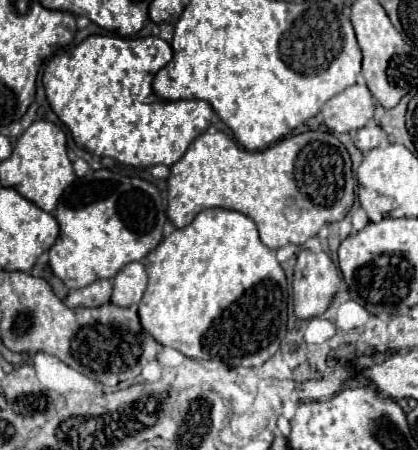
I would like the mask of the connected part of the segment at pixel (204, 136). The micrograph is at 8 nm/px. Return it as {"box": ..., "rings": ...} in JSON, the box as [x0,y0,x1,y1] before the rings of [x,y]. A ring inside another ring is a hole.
{"box":[167,131,355,249],"rings":[[[205,131],[189,145],[187,153],[175,165],[171,165],[167,189],[167,215],[175,227],[189,225],[195,215],[207,207],[233,209],[251,217],[257,223],[261,241],[271,249],[279,249],[287,243],[303,245],[309,237],[317,235],[317,231],[325,223],[341,221],[349,213],[355,199],[351,157],[339,139],[325,131],[305,131],[299,135],[291,135],[261,151],[247,151],[223,131]]]}

